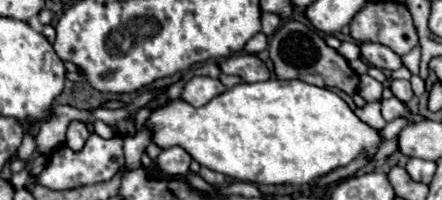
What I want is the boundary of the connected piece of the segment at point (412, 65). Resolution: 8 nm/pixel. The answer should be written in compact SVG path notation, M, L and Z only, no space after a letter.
M417 45L408 52L406 55L402 56L402 62L404 66L412 73L419 74L420 70L420 61L421 61L421 48L420 45Z

